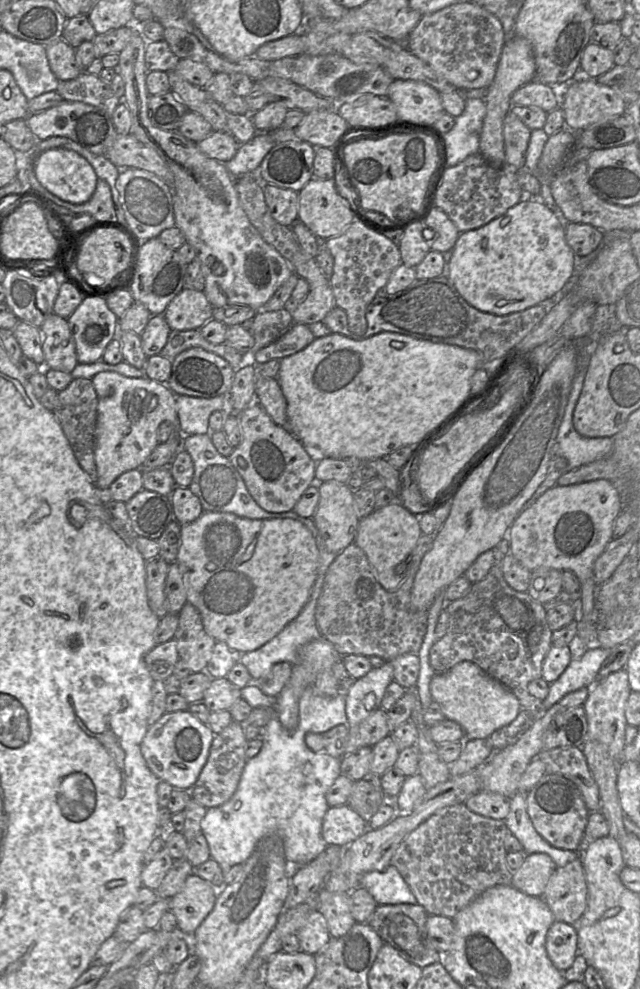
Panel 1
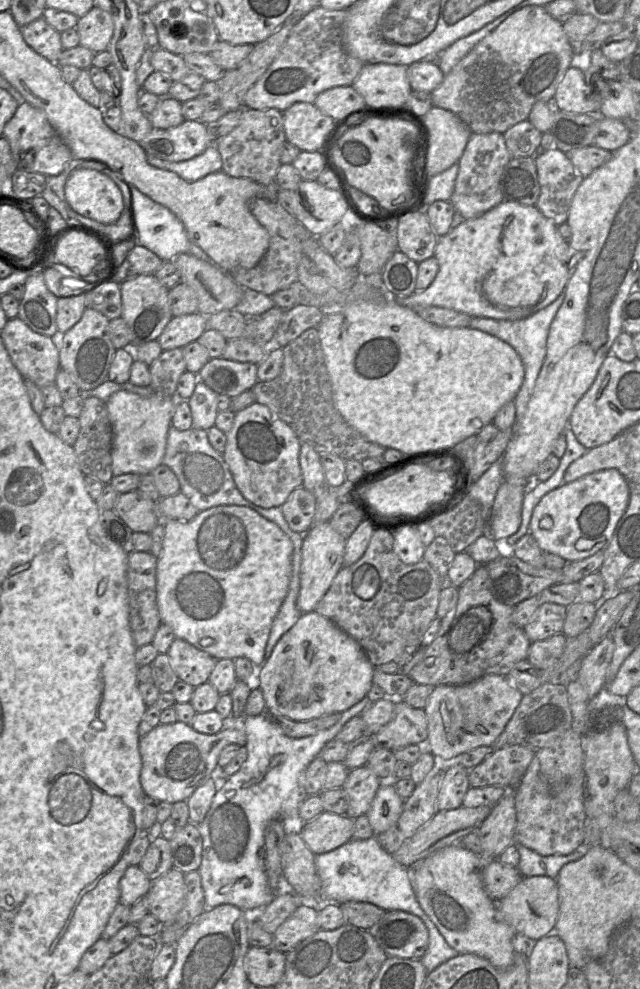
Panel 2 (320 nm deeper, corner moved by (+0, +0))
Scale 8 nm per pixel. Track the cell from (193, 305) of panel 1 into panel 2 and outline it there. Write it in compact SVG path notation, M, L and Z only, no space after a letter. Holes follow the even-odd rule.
M199 312L174 316L157 340L163 351L183 348L197 341L207 328L207 316Z

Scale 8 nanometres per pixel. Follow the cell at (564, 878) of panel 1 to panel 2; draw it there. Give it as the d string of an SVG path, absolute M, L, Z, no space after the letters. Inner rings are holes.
M548 876L523 877L508 895L496 902L498 910L517 934L537 941L552 931L558 918L559 893L556 879Z

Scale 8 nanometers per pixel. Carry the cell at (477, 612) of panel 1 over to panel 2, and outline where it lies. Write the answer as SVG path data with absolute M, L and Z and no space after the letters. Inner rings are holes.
M479 565L458 591L455 608L440 620L436 638L409 672L415 683L464 685L489 674L507 676L517 662L527 659L532 642L513 622L515 606L499 602L492 594L486 565Z

